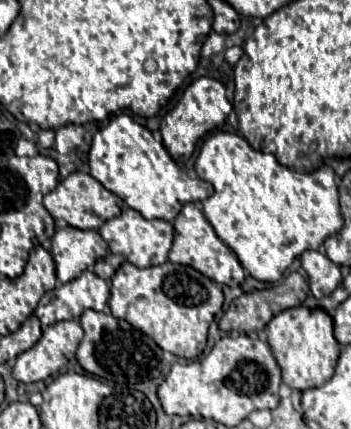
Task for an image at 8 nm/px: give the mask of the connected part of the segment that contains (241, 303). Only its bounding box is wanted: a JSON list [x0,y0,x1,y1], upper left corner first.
[218,272,308,332]

